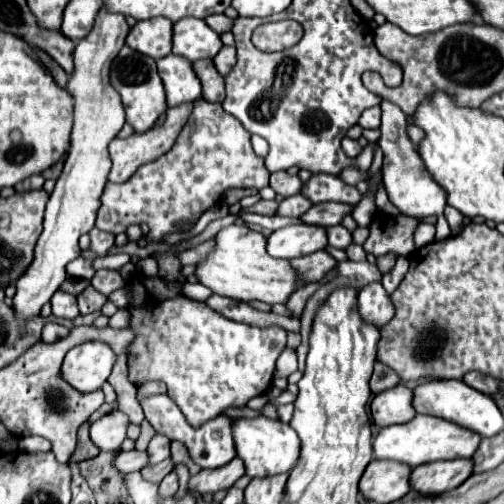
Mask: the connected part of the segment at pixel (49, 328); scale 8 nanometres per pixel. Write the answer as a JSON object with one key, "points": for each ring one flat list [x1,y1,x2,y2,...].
{"points":[[47,321,45,327,43,327,43,337,41,337,41,341,45,341,45,343,53,343,53,341,63,339,63,337,67,337,67,335,69,335,69,329,67,329,67,327,63,327,61,323]]}

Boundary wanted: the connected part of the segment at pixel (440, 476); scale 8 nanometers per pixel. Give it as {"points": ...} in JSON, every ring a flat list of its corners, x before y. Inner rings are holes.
{"points":[[473,459,437,461,415,467,411,473,411,487,423,495,439,495,443,491,459,487,473,475]]}

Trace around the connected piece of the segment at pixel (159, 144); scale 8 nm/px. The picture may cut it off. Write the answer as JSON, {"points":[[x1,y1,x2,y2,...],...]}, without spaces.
{"points":[[183,103,183,105,177,105,177,107,169,107,167,109,167,119,161,125,157,125,157,127,145,131,145,133,133,133,127,139,115,137,109,143,109,155,111,155,111,161,113,161,113,167,109,171,109,181,111,183,127,181,143,163,153,161,153,159,161,157,163,153,167,153,173,147,173,143,175,143,175,139,177,139,177,135,181,131,181,127,187,123,189,115,191,115,191,103]]}

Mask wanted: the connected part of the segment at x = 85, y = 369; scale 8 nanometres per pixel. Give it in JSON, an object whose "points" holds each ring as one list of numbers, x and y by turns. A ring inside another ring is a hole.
{"points":[[85,341,65,355,61,371,75,389,95,391,111,375,115,363,117,355,105,341]]}

